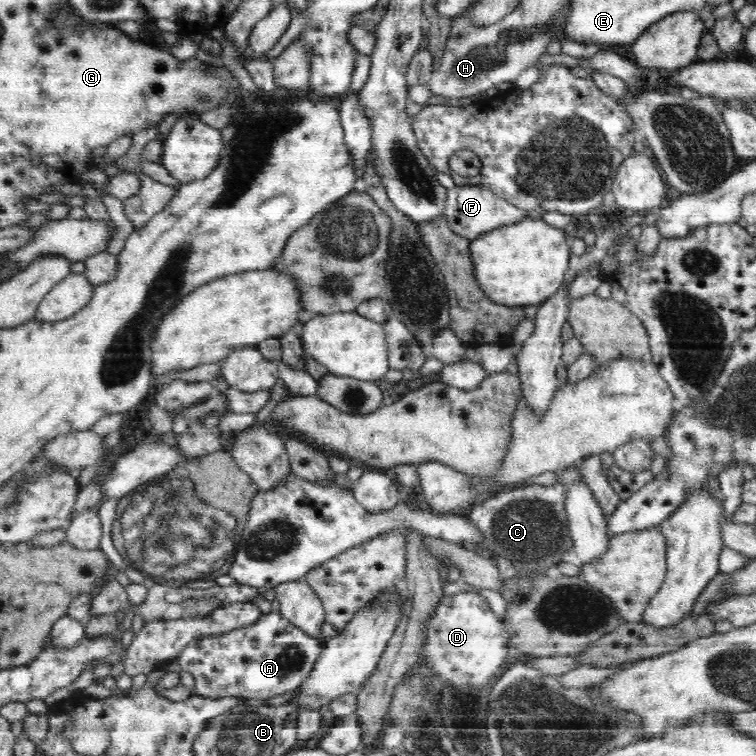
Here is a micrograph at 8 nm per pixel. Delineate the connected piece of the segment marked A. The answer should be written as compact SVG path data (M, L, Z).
M273 610L262 613L262 620L254 624L254 628L242 628L242 632L226 632L226 636L214 636L214 640L198 640L198 644L190 644L190 648L182 649L182 656L175 660L181 670L190 672L194 678L193 694L211 699L226 697L268 699L304 684L314 668L314 663L321 655L323 640L312 637L301 628L294 626L280 612Z

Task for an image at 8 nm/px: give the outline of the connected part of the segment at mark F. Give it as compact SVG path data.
M454 185L448 189L446 208L443 209L443 218L446 219L450 230L454 234L473 241L480 235L494 231L498 227L506 227L528 217L527 211L510 204L510 202L496 196L490 189L475 187L474 185Z

